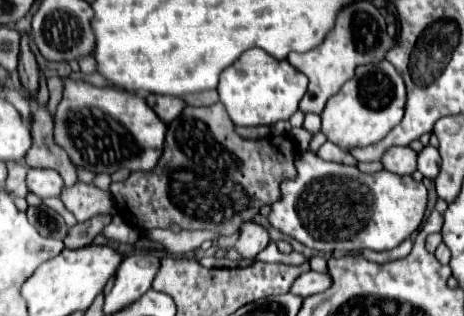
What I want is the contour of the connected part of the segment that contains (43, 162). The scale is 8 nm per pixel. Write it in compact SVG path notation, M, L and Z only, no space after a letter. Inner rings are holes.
M35 106L31 112L31 138L33 144L25 154L25 164L31 168L51 168L57 170L65 182L65 186L73 186L77 182L77 170L73 162L67 158L63 148L55 146L53 140L53 118L47 106Z

